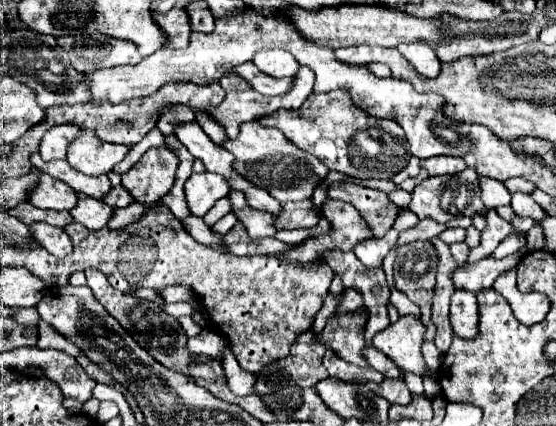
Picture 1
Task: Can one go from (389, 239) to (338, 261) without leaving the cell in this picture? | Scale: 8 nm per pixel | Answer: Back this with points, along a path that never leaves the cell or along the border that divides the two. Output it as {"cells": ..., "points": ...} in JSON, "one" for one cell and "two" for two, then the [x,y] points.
{"cells":"two","points":[[353,251],[364,266],[368,268],[382,268]]}

